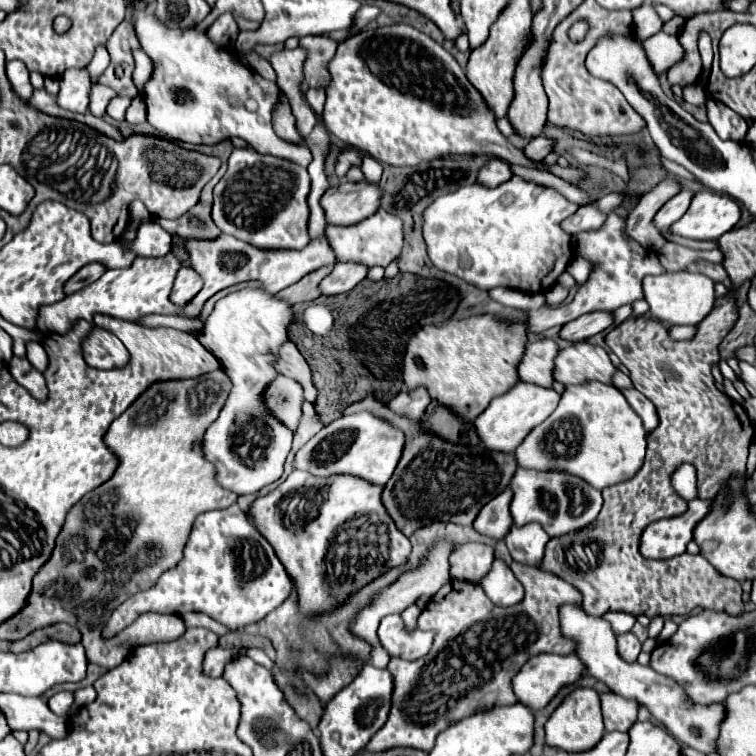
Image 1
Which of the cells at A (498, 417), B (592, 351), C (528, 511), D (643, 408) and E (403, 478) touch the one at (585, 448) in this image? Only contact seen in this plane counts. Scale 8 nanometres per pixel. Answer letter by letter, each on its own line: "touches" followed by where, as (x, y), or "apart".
A: touches (537, 425)
B: touches (589, 380)
C: touches (565, 472)
D: touches (634, 411)
E: touches (515, 459)

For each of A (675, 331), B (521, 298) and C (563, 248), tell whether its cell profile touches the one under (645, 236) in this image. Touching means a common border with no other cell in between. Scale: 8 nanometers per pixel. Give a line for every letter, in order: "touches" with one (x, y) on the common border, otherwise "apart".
A: apart
B: touches (634, 240)
C: apart

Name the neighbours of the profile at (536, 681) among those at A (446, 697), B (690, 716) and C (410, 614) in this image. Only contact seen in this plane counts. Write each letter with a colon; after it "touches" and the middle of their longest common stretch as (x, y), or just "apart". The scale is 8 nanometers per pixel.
A: touches (525, 662)
B: touches (580, 661)
C: apart

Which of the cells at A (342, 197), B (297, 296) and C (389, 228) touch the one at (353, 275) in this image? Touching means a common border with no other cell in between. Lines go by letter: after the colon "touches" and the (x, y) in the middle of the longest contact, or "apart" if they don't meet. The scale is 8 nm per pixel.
A: apart
B: touches (321, 280)
C: touches (354, 262)

